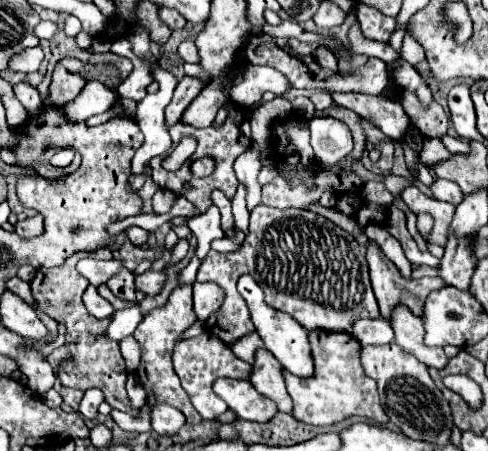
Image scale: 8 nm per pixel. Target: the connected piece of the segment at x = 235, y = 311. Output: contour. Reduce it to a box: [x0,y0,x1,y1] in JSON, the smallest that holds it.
[197,206,379,344]

